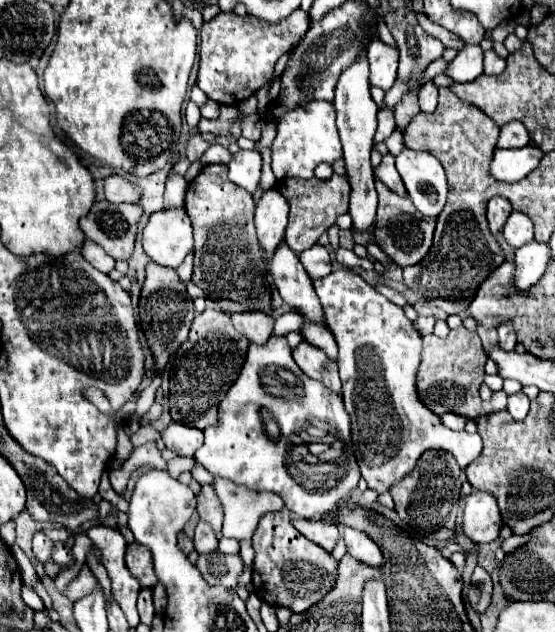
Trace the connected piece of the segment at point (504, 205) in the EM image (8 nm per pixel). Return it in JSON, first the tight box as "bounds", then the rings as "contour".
{"bounds":[488,196,512,234],"contour":[[[494,196],[490,202],[488,202],[488,224],[490,224],[490,230],[492,234],[496,234],[498,230],[502,230],[506,218],[510,216],[512,212],[512,206],[506,198],[502,196]]]}

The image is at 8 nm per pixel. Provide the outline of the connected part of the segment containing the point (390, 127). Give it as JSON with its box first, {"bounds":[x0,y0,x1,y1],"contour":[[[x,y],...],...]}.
{"bounds":[374,108,396,142],"contour":[[[380,108],[380,112],[378,112],[378,130],[376,130],[374,140],[376,142],[386,140],[394,130],[396,130],[396,124],[392,120],[392,108]]]}

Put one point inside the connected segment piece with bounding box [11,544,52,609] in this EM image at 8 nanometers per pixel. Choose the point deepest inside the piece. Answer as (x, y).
(29, 575)

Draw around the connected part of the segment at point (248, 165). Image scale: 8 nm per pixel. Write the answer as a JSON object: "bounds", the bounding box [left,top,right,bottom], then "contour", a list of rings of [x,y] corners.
{"bounds":[228,150,262,194],"contour":[[[238,150],[228,162],[228,178],[240,188],[258,194],[262,158],[256,150]]]}

